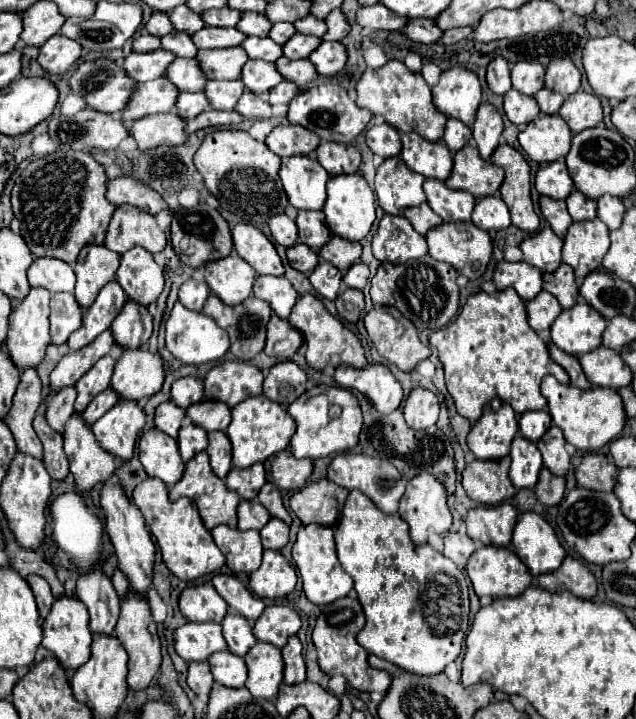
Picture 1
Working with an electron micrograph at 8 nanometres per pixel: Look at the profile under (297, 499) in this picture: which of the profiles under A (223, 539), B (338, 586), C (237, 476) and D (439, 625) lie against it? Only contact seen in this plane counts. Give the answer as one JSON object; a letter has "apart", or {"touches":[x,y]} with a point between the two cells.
{"A":"apart","B":{"touches":[318,523]},"C":"apart","D":{"touches":[341,509]}}

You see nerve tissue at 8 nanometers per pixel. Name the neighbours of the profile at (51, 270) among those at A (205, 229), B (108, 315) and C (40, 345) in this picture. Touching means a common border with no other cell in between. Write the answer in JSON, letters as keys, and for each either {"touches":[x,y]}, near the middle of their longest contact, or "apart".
{"A":"apart","B":"apart","C":{"touches":[41,287]}}

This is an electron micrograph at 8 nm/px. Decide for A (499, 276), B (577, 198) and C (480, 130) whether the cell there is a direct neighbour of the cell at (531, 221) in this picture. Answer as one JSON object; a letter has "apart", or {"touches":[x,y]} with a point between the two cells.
{"A":"apart","B":"apart","C":{"touches":[494,151]}}

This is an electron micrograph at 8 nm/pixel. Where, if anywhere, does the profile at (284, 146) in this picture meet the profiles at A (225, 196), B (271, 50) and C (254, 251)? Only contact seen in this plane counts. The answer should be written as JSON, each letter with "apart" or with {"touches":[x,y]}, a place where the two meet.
{"A":{"touches":[272,151]},"B":"apart","C":"apart"}

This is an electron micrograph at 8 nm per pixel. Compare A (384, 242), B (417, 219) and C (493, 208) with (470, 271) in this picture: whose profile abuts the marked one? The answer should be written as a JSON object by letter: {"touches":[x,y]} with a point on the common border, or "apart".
{"A":{"touches":[426,243]},"B":{"touches":[433,227]},"C":{"touches":[478,227]}}

